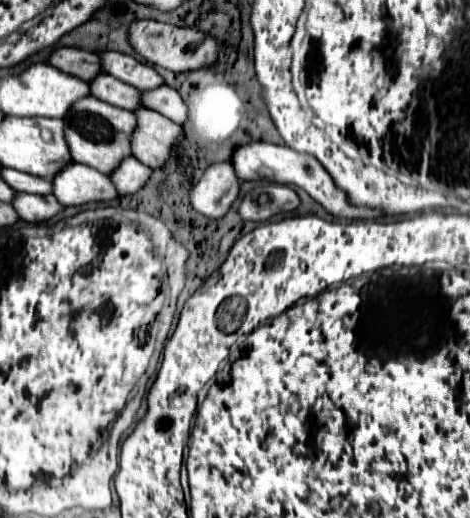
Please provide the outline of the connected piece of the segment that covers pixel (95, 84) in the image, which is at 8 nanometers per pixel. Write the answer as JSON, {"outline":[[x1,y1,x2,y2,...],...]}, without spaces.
{"outline":[[111,74,97,76,91,82,91,94,99,100,105,100,113,106,119,106,119,108,125,108,125,110,131,110,131,112,133,112,133,108,143,108,141,90,137,90,131,84,121,82,119,78,115,78]]}

